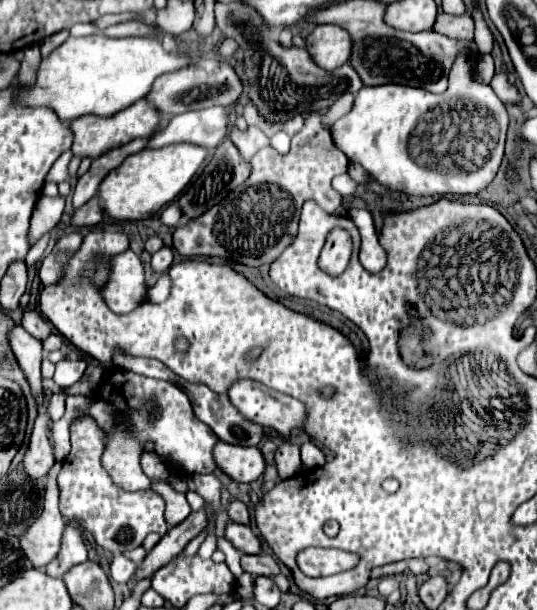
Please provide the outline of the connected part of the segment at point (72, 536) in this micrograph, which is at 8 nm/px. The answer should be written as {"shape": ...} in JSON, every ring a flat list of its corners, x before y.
{"shape":[[66,524,64,548,60,550,60,556,56,556,56,560,52,560,52,564,46,566,46,574,54,578,64,578,70,568,86,560,88,560,88,550,80,538,80,532,74,530,70,524]]}

